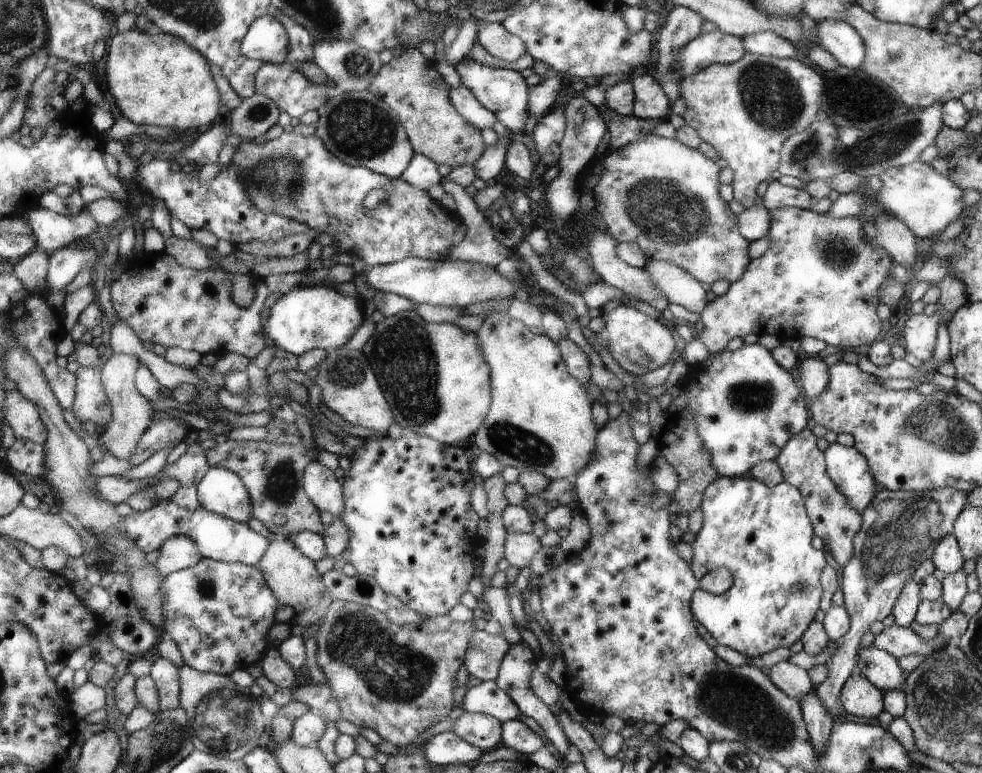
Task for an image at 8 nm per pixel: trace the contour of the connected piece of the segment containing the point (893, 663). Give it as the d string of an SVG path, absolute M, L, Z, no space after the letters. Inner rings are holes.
M873 645L859 651L856 669L883 693L900 690L906 682L904 670L898 665L897 658Z

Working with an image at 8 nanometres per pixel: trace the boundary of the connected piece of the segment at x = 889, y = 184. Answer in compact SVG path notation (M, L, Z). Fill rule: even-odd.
M920 159L905 166L888 168L880 174L879 179L882 181L882 188L876 192L878 204L888 210L890 216L900 218L916 238L934 239L934 236L944 232L948 224L965 217L963 190Z

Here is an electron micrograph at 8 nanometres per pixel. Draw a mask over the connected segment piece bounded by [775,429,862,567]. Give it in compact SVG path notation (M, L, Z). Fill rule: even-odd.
M811 429L800 432L782 448L781 455L775 461L782 470L783 481L790 485L796 485L805 496L805 504L809 510L809 516L813 520L815 530L822 542L828 542L830 554L836 560L838 566L846 566L854 552L854 536L860 530L862 513L850 508L849 501L844 494L837 490L834 482L826 473L825 454L817 446L817 437Z

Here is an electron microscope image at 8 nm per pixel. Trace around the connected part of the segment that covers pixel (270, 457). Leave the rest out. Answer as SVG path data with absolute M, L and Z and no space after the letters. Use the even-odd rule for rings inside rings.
M311 438L295 445L275 444L266 439L224 440L206 451L210 467L224 468L238 474L251 496L252 514L274 535L290 536L296 532L312 532L323 535L326 526L322 524L320 512L312 503L304 487L302 478L310 462L318 462L322 448Z

